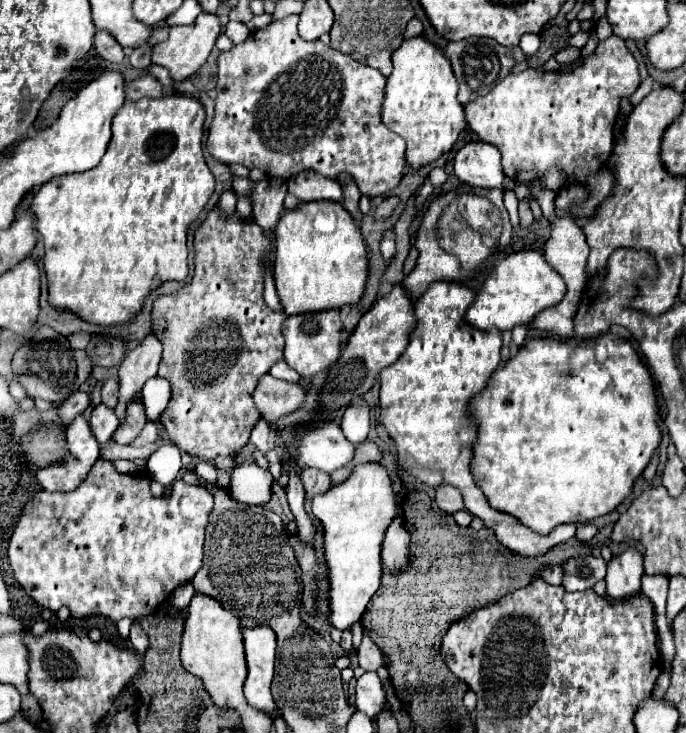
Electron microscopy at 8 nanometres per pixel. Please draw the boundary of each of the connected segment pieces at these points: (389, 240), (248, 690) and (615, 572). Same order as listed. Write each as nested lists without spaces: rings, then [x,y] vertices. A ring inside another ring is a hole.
[[[390,228],[390,230],[386,230],[386,232],[382,234],[380,252],[382,252],[382,256],[384,256],[384,260],[386,260],[386,262],[390,262],[390,260],[392,260],[394,252],[396,252],[396,246],[394,246],[394,230],[392,230],[392,228]]]
[[[242,628],[244,648],[246,648],[246,664],[248,678],[244,684],[244,696],[250,706],[260,712],[274,714],[276,702],[270,692],[270,684],[274,678],[274,654],[276,654],[276,636],[272,628]]]
[[[614,556],[608,562],[606,596],[616,602],[638,596],[642,574],[642,556]]]

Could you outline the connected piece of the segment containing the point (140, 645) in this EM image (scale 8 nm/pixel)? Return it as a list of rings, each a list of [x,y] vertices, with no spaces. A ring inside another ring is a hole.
[[[132,622],[132,628],[130,628],[130,636],[128,638],[130,638],[130,642],[132,642],[132,646],[134,646],[136,652],[140,652],[140,654],[146,652],[146,648],[148,648],[148,636],[140,628],[138,622]]]

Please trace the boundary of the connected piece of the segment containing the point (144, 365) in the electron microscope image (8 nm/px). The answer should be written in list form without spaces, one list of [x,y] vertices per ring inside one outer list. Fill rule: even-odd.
[[[146,338],[140,346],[136,346],[132,352],[128,352],[118,368],[120,378],[120,396],[116,404],[116,416],[122,422],[124,412],[128,404],[136,398],[136,394],[142,390],[144,382],[158,372],[162,346],[156,338]]]

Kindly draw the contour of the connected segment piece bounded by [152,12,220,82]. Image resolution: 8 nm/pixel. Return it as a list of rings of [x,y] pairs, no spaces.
[[[202,12],[196,18],[194,24],[170,28],[168,38],[164,42],[160,42],[160,44],[154,46],[154,58],[152,58],[152,62],[168,68],[170,74],[172,74],[172,78],[176,82],[180,82],[180,80],[188,78],[190,74],[194,74],[206,62],[206,58],[210,56],[210,52],[212,52],[218,36],[220,36],[220,20],[218,20],[218,16]]]

